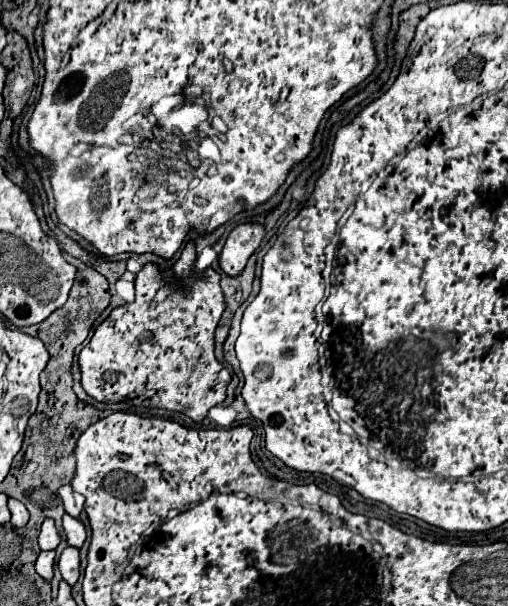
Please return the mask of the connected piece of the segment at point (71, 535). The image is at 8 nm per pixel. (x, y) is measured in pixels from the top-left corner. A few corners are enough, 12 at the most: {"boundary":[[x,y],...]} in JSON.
{"boundary":[[64,516],[68,544],[82,548],[86,528],[72,516]]}

